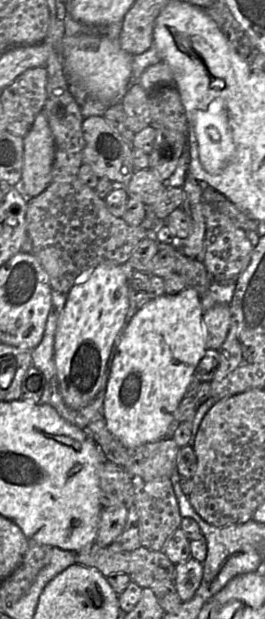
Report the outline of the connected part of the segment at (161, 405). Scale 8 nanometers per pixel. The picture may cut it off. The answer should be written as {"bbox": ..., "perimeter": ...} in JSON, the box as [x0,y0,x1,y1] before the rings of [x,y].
{"bbox":[103,287,206,449],"perimeter":[[[186,287],[179,294],[163,294],[138,309],[119,337],[103,404],[107,429],[128,449],[164,438],[173,438],[179,423],[174,413],[184,398],[194,371],[206,352],[206,331],[203,323],[201,295]]]}

